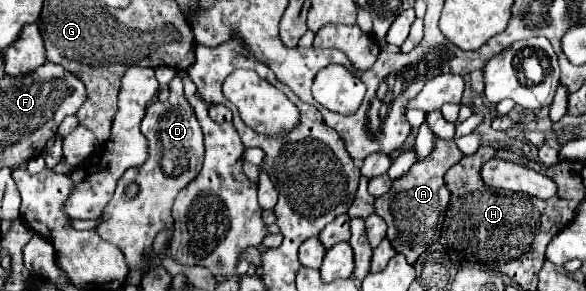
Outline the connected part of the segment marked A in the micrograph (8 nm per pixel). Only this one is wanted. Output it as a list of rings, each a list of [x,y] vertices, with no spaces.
[[[436,138],[436,146],[430,156],[416,162],[402,178],[392,182],[392,190],[386,196],[376,198],[376,214],[388,224],[388,240],[400,254],[406,256],[408,264],[414,264],[418,256],[426,250],[428,238],[440,230],[444,220],[444,210],[450,202],[450,192],[444,184],[444,174],[462,158],[460,148],[454,140]]]

